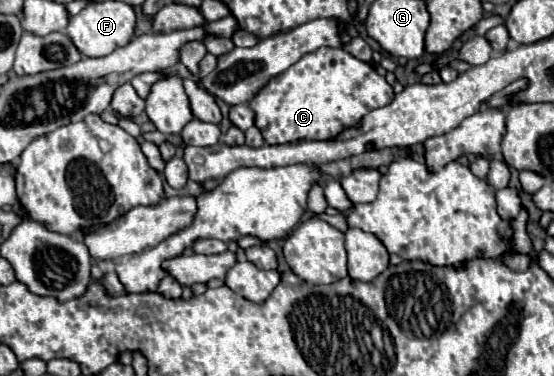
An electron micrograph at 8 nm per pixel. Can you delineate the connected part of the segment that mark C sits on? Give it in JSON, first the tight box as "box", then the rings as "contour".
{"box":[250,47,392,145],"contour":[[[320,47],[276,75],[276,79],[270,79],[250,101],[250,109],[256,113],[254,125],[260,129],[264,141],[278,145],[300,139],[320,141],[336,137],[342,129],[358,125],[368,111],[388,105],[392,97],[392,87],[374,67],[344,49]]]}

